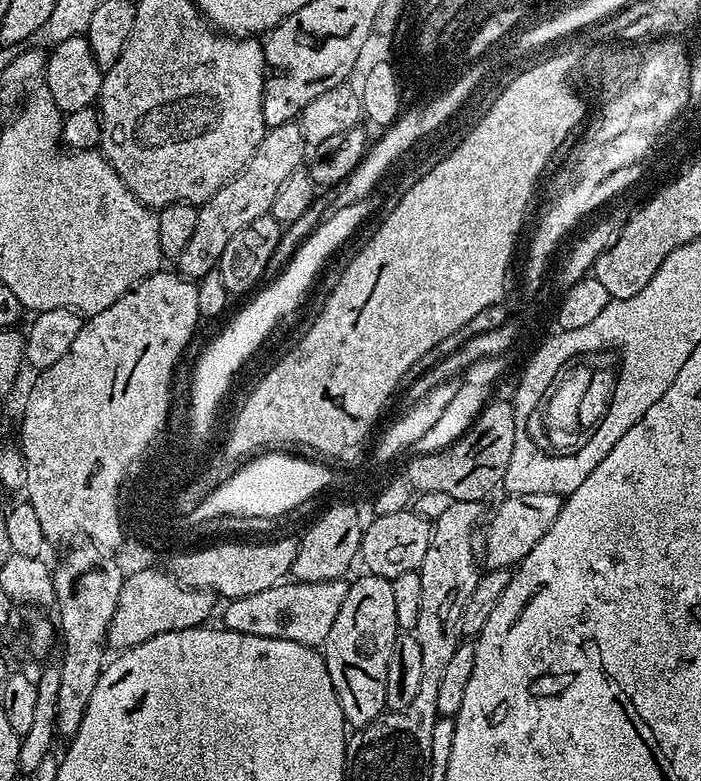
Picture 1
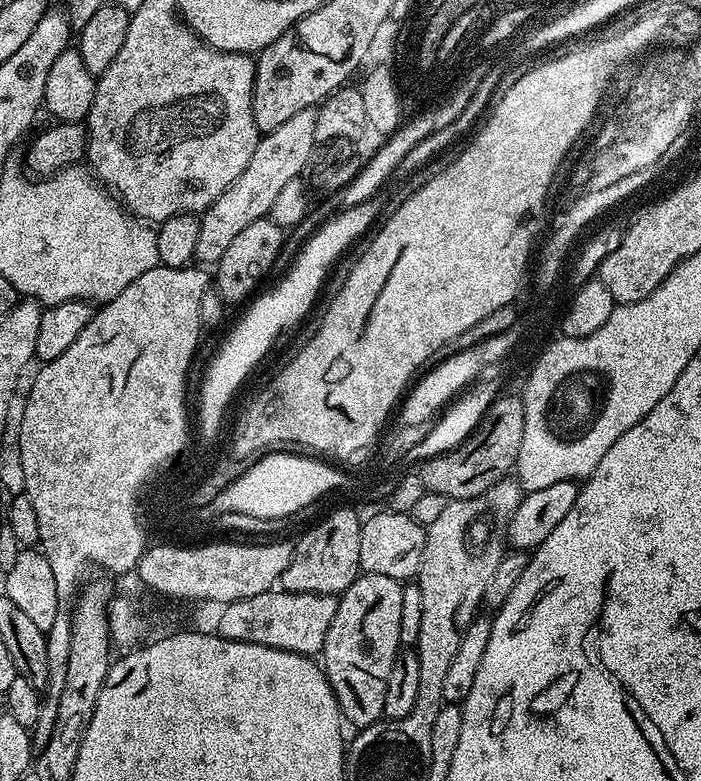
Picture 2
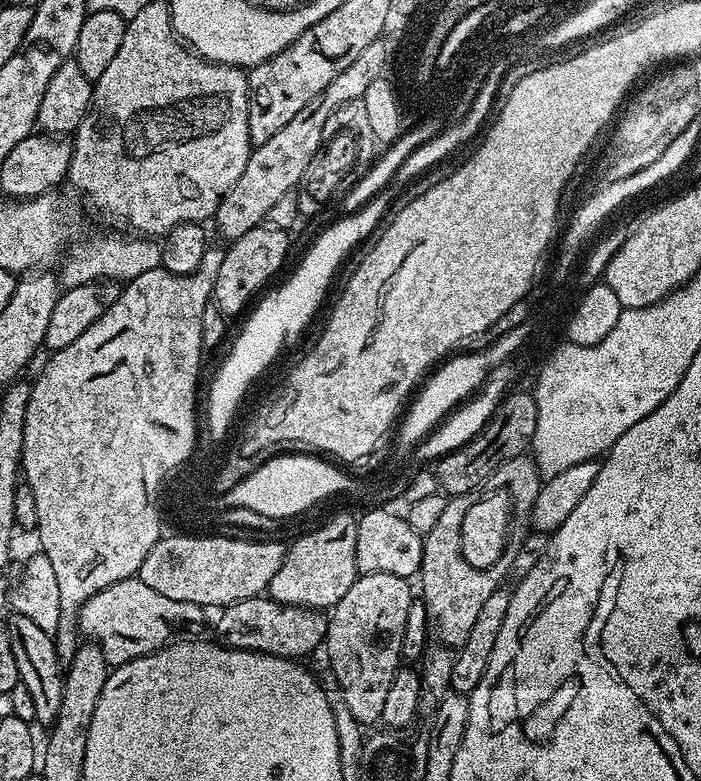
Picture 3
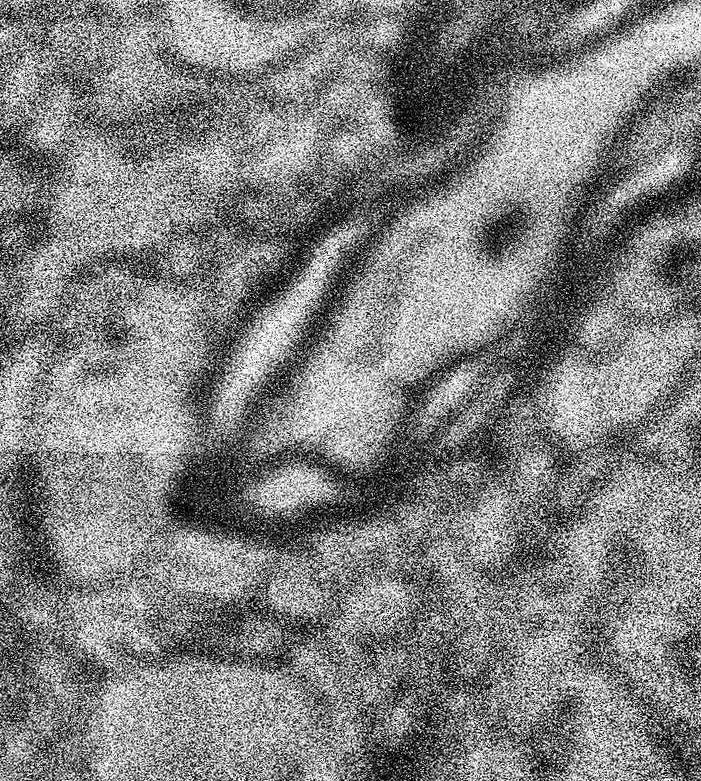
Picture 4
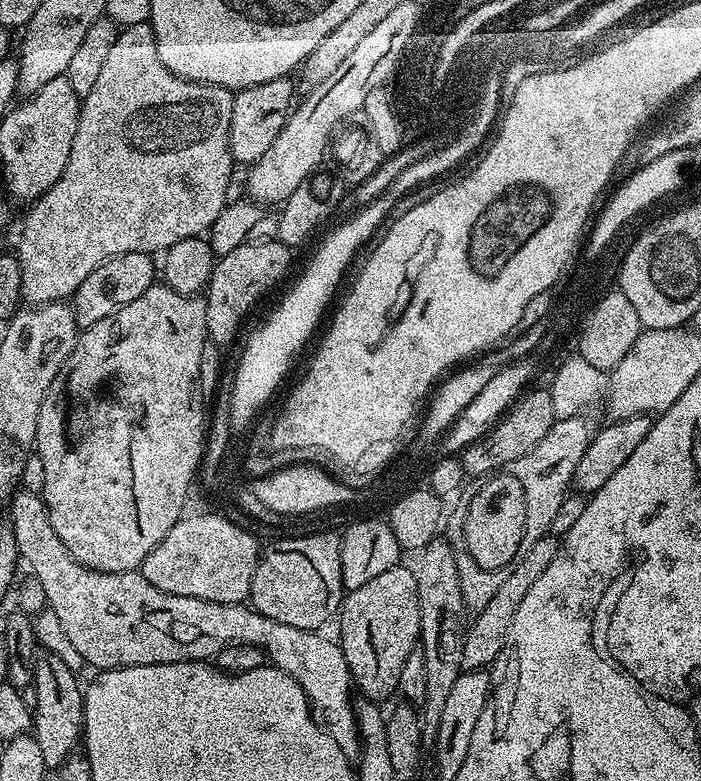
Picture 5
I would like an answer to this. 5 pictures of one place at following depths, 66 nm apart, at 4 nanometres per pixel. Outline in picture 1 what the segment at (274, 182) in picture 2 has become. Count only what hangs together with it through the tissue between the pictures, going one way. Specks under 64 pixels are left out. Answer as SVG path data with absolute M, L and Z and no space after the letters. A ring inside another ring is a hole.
M299 123L283 124L265 131L264 140L252 161L231 182L223 184L205 204L199 205L198 227L194 230L194 238L190 238L186 250L182 250L178 258L180 275L197 282L218 268L222 250L226 250L230 238L234 238L242 226L250 226L254 218L271 213L278 186L282 186L282 182L286 182L286 178L290 178L290 174L301 167L304 148L306 141Z

